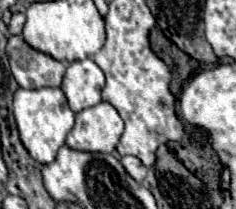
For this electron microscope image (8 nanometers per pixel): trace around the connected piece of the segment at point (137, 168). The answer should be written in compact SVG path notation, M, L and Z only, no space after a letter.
M126 155L126 157L122 157L120 161L122 161L124 169L126 169L126 171L128 171L128 173L130 173L130 175L132 175L132 177L138 181L138 183L140 183L140 181L146 177L146 171L148 171L148 169L142 165L142 161L140 161L138 157Z

